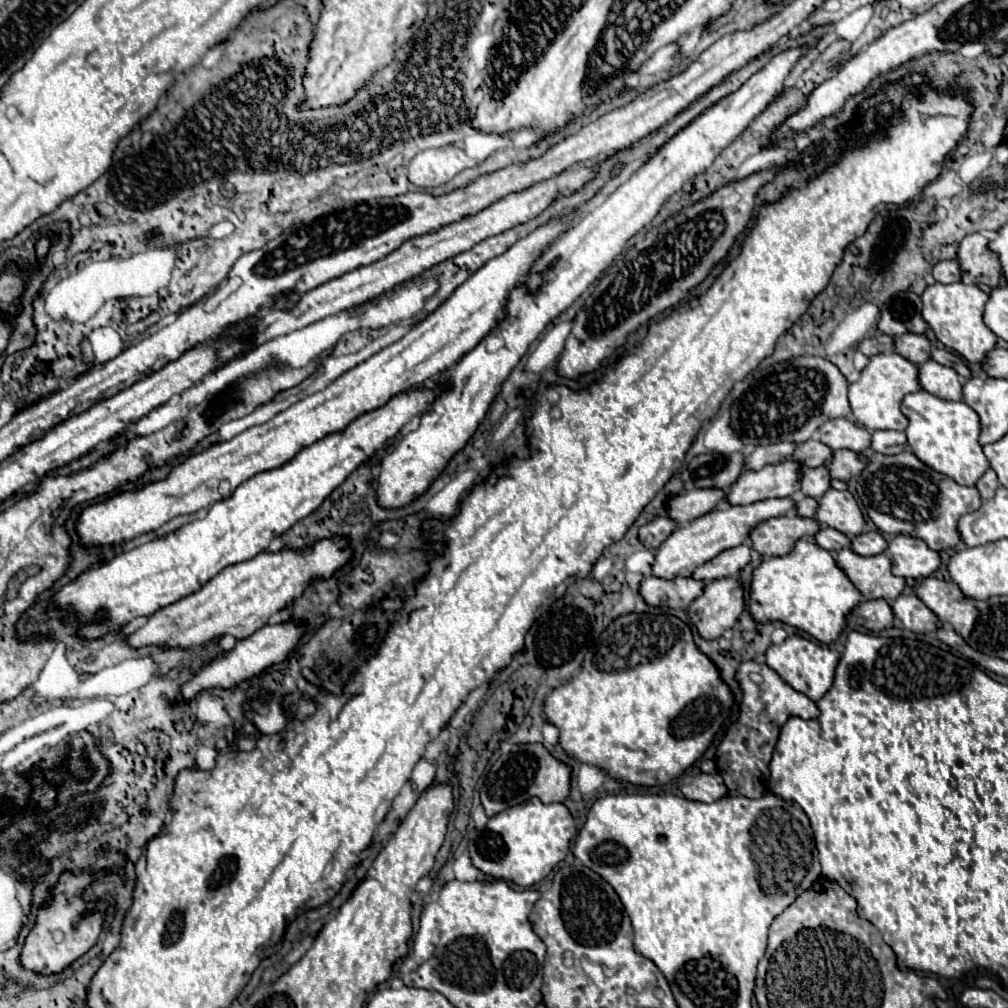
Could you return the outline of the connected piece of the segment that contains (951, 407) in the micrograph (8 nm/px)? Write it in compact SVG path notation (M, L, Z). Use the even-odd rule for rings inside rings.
M918 391L904 397L902 413L908 417L908 447L930 469L936 469L938 473L952 477L958 485L974 485L990 467L978 443L978 415L964 401L944 401L926 391Z

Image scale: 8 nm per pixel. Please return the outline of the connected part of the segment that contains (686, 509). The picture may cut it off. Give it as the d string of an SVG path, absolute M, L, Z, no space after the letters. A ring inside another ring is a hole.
M690 489L668 499L668 517L678 525L690 523L700 515L710 513L714 507L724 505L724 491L720 489Z

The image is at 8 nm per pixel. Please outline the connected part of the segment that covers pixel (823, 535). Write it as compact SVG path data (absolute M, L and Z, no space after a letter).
M830 527L818 529L818 533L814 535L814 543L826 551L840 551L844 547L850 547L850 539L844 533Z

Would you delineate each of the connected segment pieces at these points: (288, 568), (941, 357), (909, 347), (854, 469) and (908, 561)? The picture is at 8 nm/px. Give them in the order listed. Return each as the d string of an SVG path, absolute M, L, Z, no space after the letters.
M324 539L310 547L308 551L278 551L278 553L258 553L256 557L230 565L220 571L212 581L208 581L200 591L156 611L144 627L128 637L132 647L144 645L168 645L168 647L198 647L208 643L218 635L234 635L238 639L250 637L254 631L264 627L270 615L286 607L294 597L298 597L310 579L330 577L348 559L350 551L344 549L344 539Z
M934 349L934 351L932 351L932 359L938 361L940 365L944 365L944 367L956 369L956 373L958 373L960 377L964 377L964 379L970 379L970 377L972 377L972 373L970 373L970 369L966 367L964 359L962 359L960 355L948 351L948 349Z
M904 333L902 337L894 339L894 347L904 359L912 361L914 365L924 363L930 357L930 341L924 335Z
M840 449L840 451L832 453L832 461L824 463L824 467L830 471L832 479L848 481L848 479L856 477L866 467L866 459L854 451Z
M896 535L886 549L886 555L892 559L892 573L906 579L924 579L932 575L940 565L940 555L922 539L908 535Z

